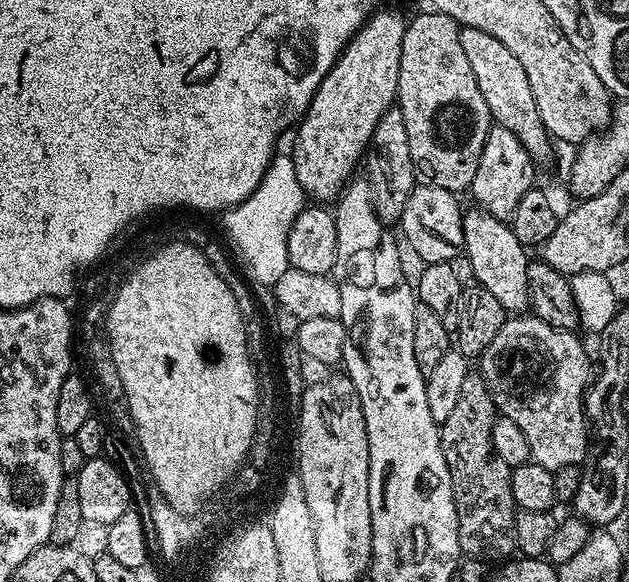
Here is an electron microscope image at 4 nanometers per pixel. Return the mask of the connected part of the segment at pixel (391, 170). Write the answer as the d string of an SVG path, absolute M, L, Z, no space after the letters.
M390 107L379 119L373 132L371 148L367 153L367 165L368 161L367 180L373 188L373 210L386 226L396 226L403 215L403 207L407 207L407 199L413 186L418 184L417 173L413 170L411 147L407 143L407 123L403 123L400 109Z

